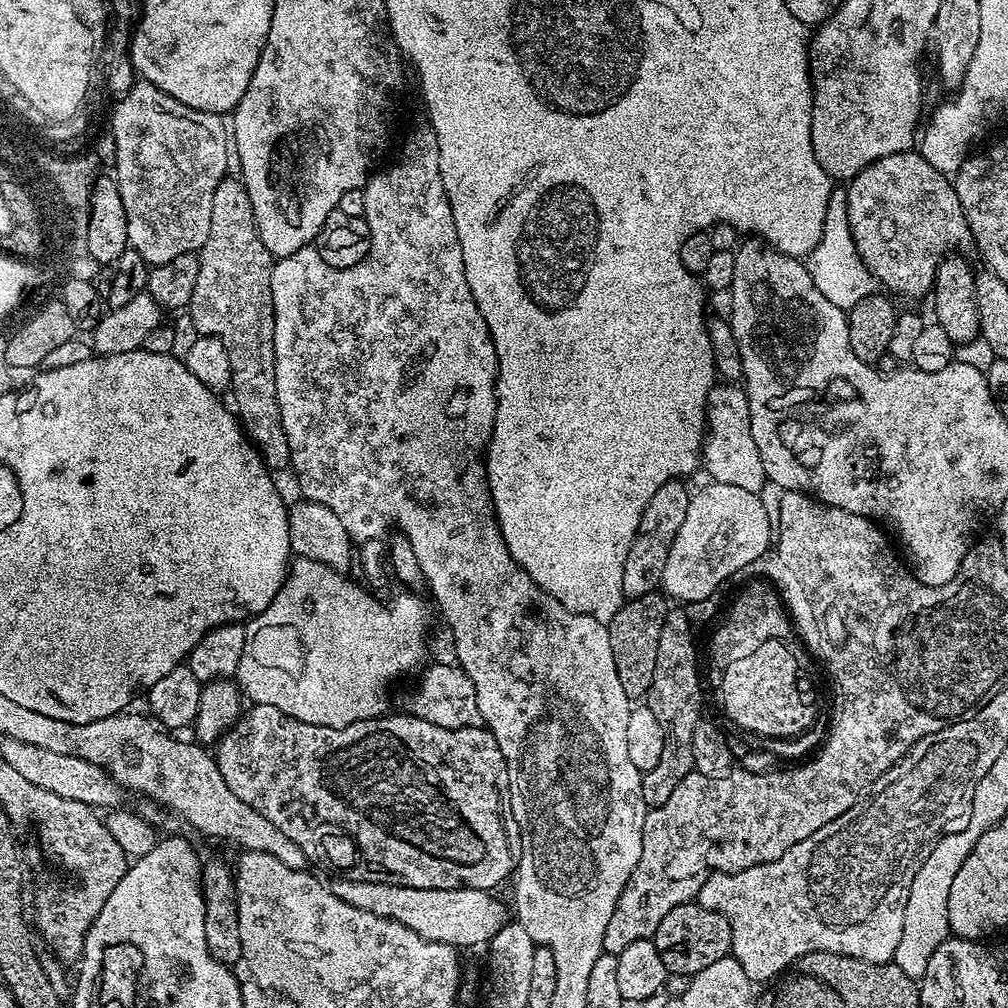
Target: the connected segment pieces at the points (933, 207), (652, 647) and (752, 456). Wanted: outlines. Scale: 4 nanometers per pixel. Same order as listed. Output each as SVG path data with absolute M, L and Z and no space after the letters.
M909 150L878 158L878 162L866 166L847 181L846 188L848 229L862 262L879 287L881 284L882 287L889 288L900 296L909 296L912 300L927 292L929 295L936 282L936 271L945 257L962 250L958 248L973 247L972 231L962 210L962 202L958 202L955 183L945 173L934 170L934 166L930 166L930 162L926 162L919 151Z
M660 594L643 596L641 600L625 603L615 620L611 621L608 633L614 650L614 666L618 666L618 678L629 701L643 701L652 689L654 666L658 666L658 642L662 642L664 623L670 619L667 603L669 601Z
M720 386L715 389L708 408L706 441L702 450L702 464L708 472L724 484L725 489L746 490L763 493L769 483L768 475L758 454L758 445L754 443L754 434L750 424L750 402L748 393L740 386Z

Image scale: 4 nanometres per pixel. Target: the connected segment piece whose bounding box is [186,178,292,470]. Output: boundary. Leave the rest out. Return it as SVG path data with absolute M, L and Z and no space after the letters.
M225 178L220 183L218 190L214 192L214 203L210 206L210 234L208 240L200 247L198 253L200 257L200 269L198 270L197 285L194 286L193 298L186 307L187 315L191 316L194 326L200 331L202 336L213 336L226 346L226 354L230 354L230 370L232 371L232 387L230 395L236 399L234 411L248 437L255 444L256 449L260 451L260 457L263 458L264 464L270 470L276 468L287 469L292 463L290 458L290 446L286 442L286 430L282 430L282 414L278 410L278 386L276 385L276 359L274 358L274 302L272 301L272 266L274 258L266 246L262 246L258 226L254 218L254 206L250 202L250 194L246 190L243 179Z

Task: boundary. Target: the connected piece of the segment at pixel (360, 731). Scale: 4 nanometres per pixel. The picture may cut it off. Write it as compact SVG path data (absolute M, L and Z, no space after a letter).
M252 704L241 715L236 724L220 737L214 748L216 765L226 780L226 786L246 802L262 818L274 822L290 842L297 844L302 850L305 861L317 860L320 864L333 864L340 868L344 864L344 844L356 847L356 864L365 868L372 878L383 878L390 884L401 884L407 888L483 888L496 890L504 879L511 877L522 858L522 833L518 822L514 822L514 814L510 809L508 793L508 767L506 758L502 758L502 750L494 738L494 734L483 726L475 728L447 728L434 726L434 722L426 722L411 714L391 716L385 714L374 720L359 720L345 728L334 726L314 726L310 722L295 720L292 716L282 714L274 706Z

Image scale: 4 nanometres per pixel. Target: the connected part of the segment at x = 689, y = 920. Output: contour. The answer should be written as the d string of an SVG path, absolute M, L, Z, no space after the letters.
M694 902L675 907L666 914L659 923L653 940L655 949L658 950L662 964L666 966L668 973L687 978L729 955L732 946L729 923L724 916L718 912L708 911Z

